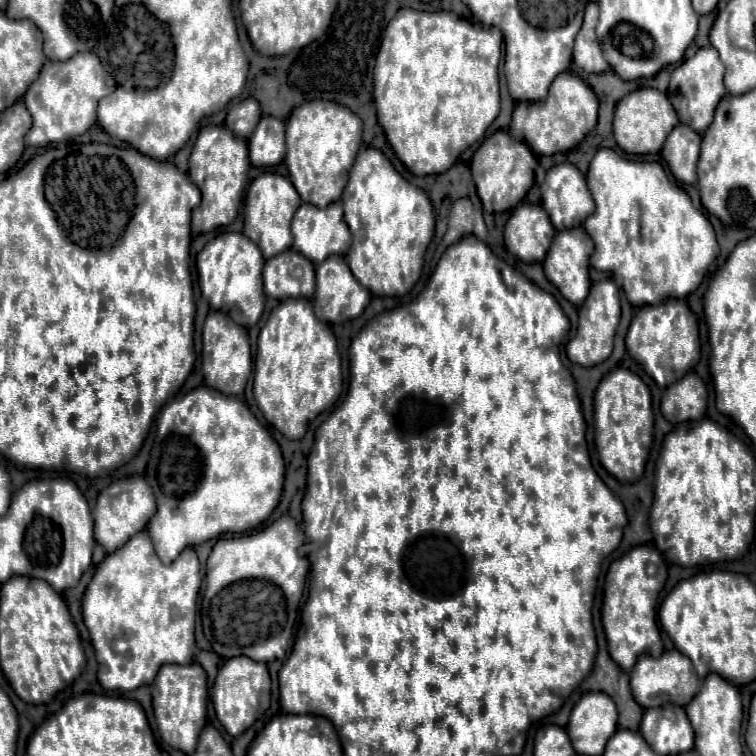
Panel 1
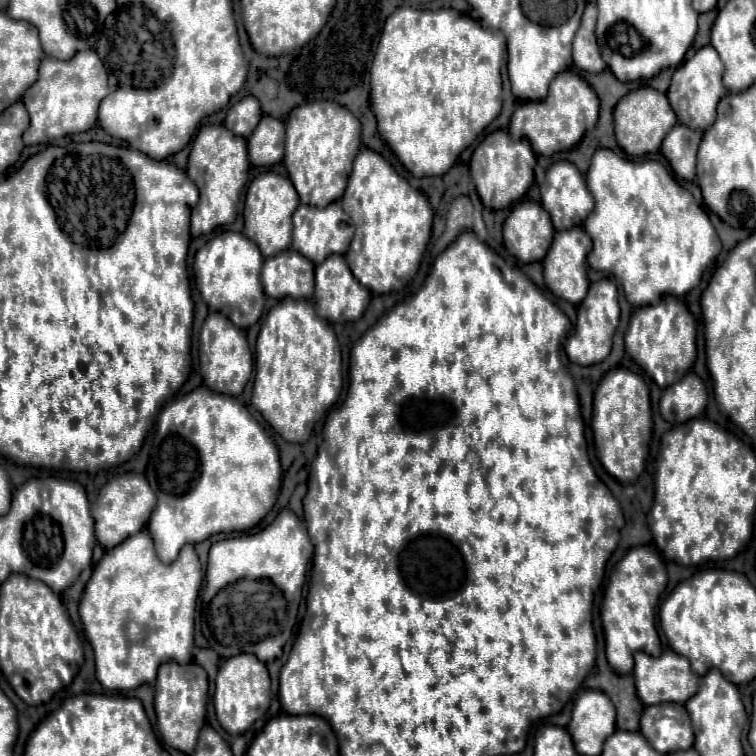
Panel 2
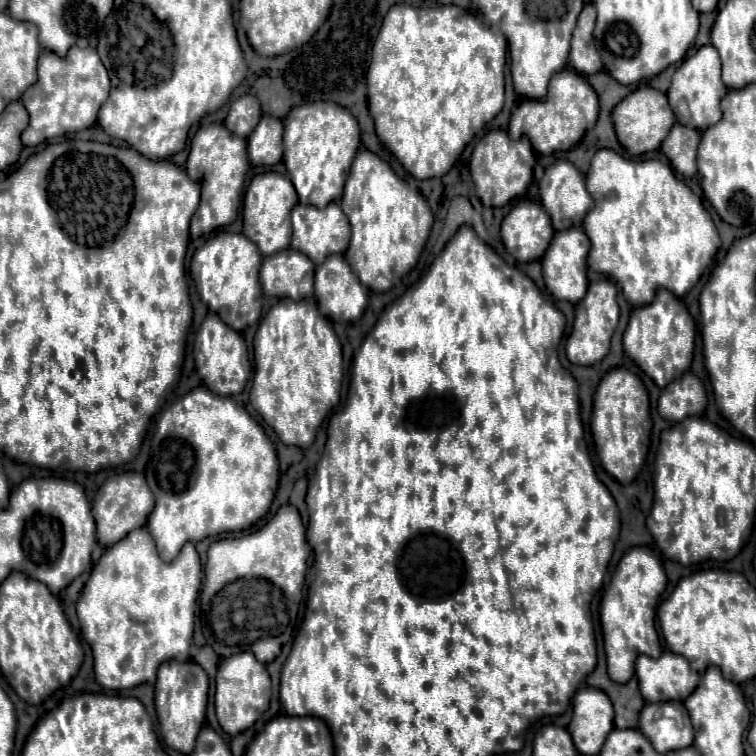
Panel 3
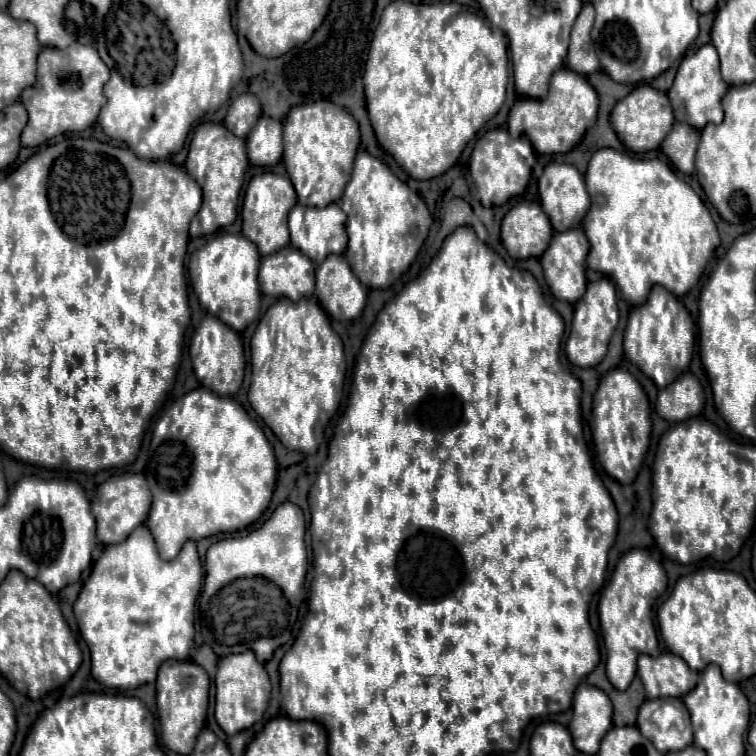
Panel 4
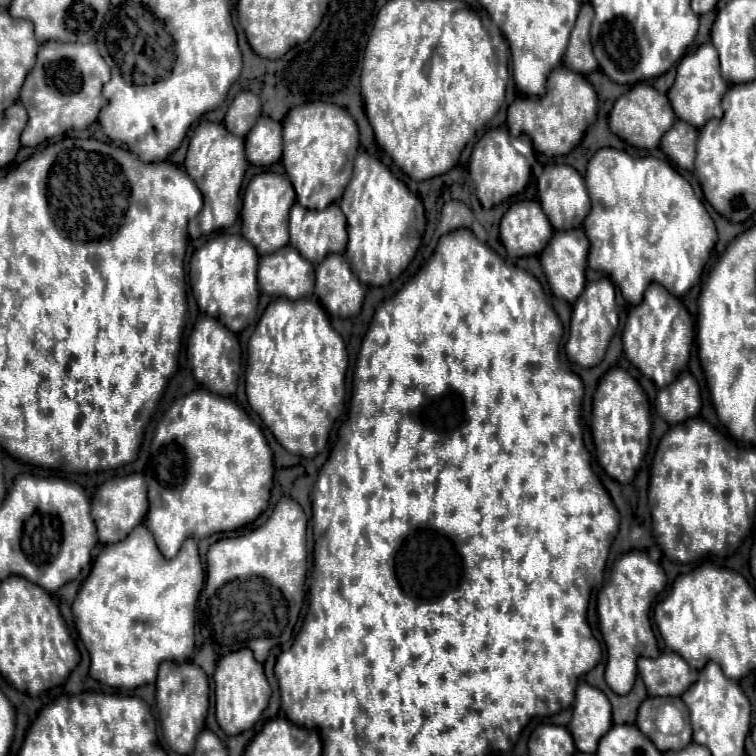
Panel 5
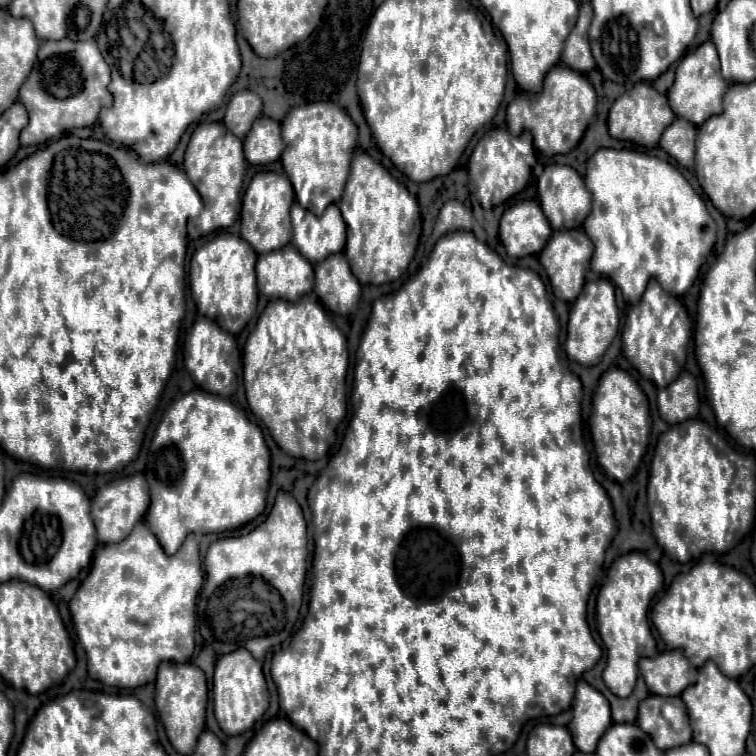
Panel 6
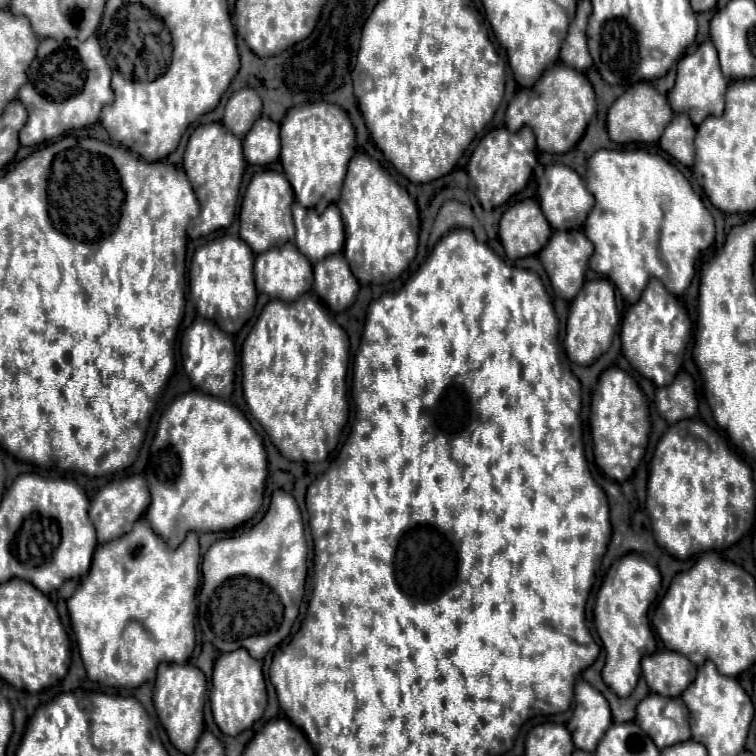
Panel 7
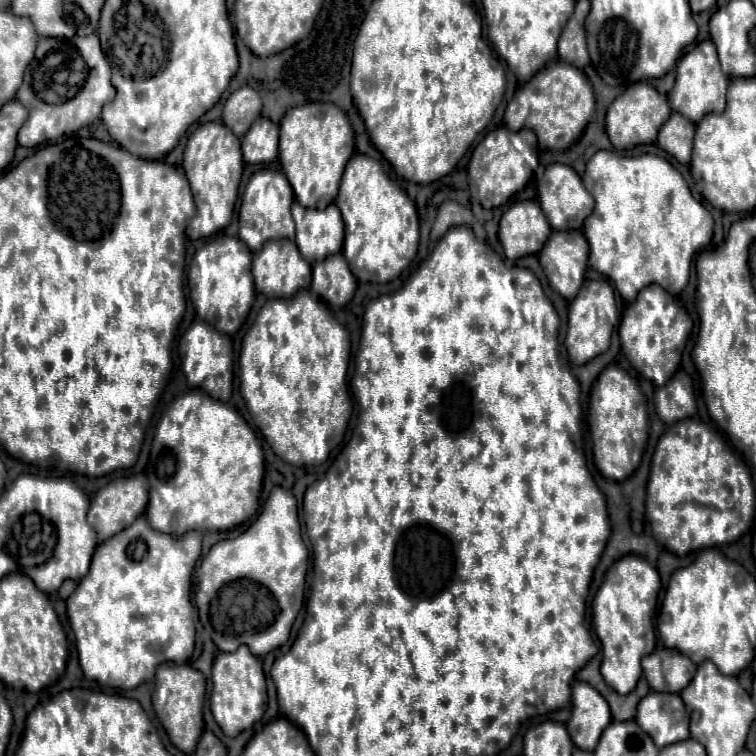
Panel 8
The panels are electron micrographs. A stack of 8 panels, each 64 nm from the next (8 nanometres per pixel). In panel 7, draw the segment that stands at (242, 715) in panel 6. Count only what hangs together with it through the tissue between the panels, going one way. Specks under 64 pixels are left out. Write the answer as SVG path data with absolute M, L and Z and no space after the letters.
M238 648L236 652L218 656L212 676L210 706L218 728L228 736L238 736L240 732L252 728L256 718L262 718L266 708L266 682L262 674L262 664L260 660L252 658L246 648Z

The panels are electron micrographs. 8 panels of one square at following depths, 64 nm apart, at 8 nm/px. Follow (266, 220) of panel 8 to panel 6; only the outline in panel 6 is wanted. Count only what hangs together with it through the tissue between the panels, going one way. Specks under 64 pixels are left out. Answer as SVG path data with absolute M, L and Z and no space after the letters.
M258 172L252 178L252 182L242 198L242 212L240 212L242 230L240 230L240 234L244 236L244 240L248 240L252 244L252 248L256 248L258 254L282 248L292 240L292 222L290 222L290 206L292 204L294 204L294 188L284 174Z

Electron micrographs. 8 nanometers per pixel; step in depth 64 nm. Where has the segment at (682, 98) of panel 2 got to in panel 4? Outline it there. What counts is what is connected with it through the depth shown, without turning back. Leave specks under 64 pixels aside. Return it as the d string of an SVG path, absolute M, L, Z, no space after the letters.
M706 44L680 62L674 84L668 90L668 98L670 98L670 104L674 108L674 116L678 122L686 122L686 124L702 130L708 122L720 124L720 120L722 120L720 100L726 94L726 90L728 90L728 84L724 84L724 80L720 76L717 50L712 48L712 44Z

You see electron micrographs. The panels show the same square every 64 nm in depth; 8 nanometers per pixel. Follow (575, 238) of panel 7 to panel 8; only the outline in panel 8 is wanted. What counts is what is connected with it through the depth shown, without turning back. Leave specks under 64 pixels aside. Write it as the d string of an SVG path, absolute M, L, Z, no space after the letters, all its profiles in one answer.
M580 230L552 232L540 252L540 264L550 286L566 300L572 300L584 282L588 252L588 242Z

